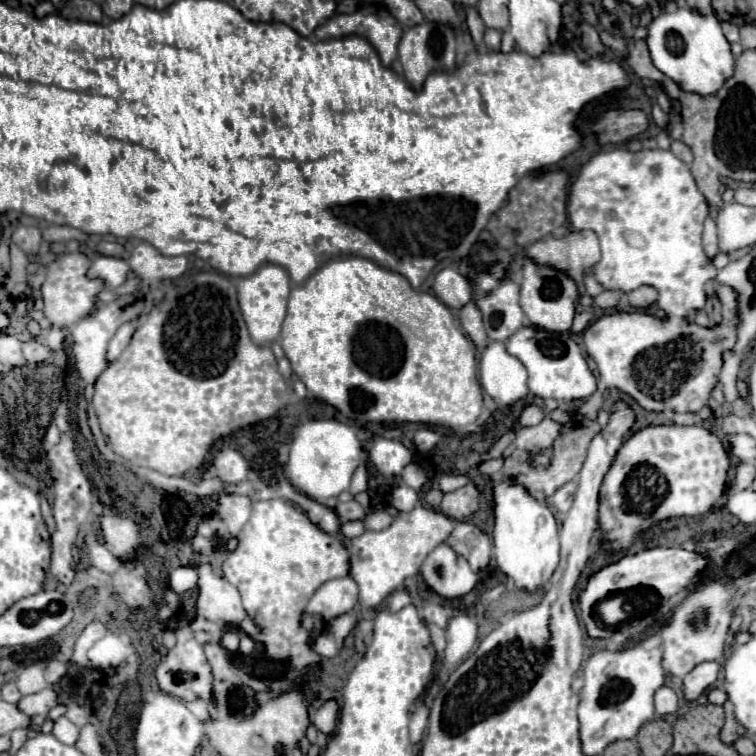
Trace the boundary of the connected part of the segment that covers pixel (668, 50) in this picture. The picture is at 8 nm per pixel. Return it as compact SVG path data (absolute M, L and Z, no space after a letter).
M677 9L675 13L661 13L649 25L647 47L655 67L671 77L685 91L695 91L699 95L709 95L719 89L719 83L731 75L735 67L735 57L731 55L731 45L721 31L721 23L715 15L701 15L689 9Z

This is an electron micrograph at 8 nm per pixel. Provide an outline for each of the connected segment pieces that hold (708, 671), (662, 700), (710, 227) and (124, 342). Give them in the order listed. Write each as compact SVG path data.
M701 663L699 667L695 667L695 671L687 673L683 677L683 697L685 697L685 701L693 703L701 695L705 695L705 691L711 687L711 683L717 681L717 675L719 675L717 663Z
M663 685L655 691L655 711L659 717L671 715L679 709L679 693L673 687Z
M707 217L707 221L705 221L703 239L705 239L705 253L709 259L713 259L719 253L719 249L717 249L717 227L711 217Z
M137 319L127 321L125 325L121 325L121 329L115 333L115 337L113 337L111 343L109 343L109 351L107 351L107 359L109 359L109 361L111 361L111 359L117 359L117 357L121 355L121 351L131 343L131 337L133 337L137 325L139 325Z

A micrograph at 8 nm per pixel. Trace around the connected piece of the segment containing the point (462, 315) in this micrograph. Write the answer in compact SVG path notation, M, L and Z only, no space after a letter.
M467 303L461 311L459 311L459 319L463 329L467 331L467 335L471 337L471 341L475 343L477 349L485 349L487 347L487 333L483 331L483 321L479 319L479 311L475 311L475 303Z

